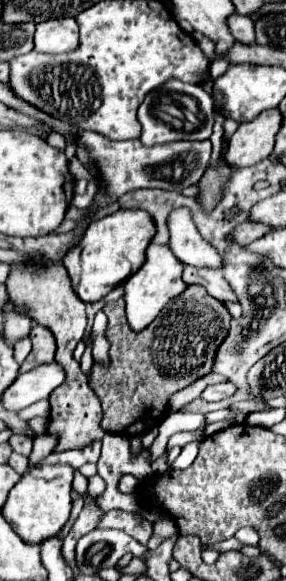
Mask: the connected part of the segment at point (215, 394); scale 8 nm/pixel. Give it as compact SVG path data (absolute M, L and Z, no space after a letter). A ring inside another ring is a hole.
M230 382L226 384L214 384L214 386L208 386L202 394L204 400L224 400L224 398L230 398L238 388Z

